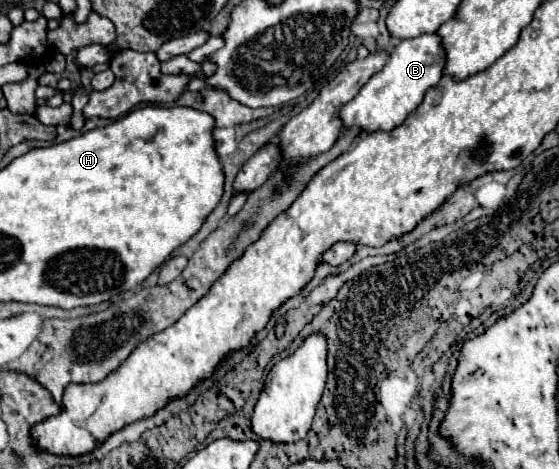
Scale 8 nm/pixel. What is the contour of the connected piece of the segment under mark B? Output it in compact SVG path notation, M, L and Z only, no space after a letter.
M438 33L418 35L414 39L402 39L388 57L388 63L382 71L370 77L370 81L358 91L358 95L342 107L342 121L346 127L360 127L362 133L372 133L378 129L390 131L398 127L410 111L414 111L424 93L430 87L436 87L440 77L444 75L446 53L442 47L442 39Z

